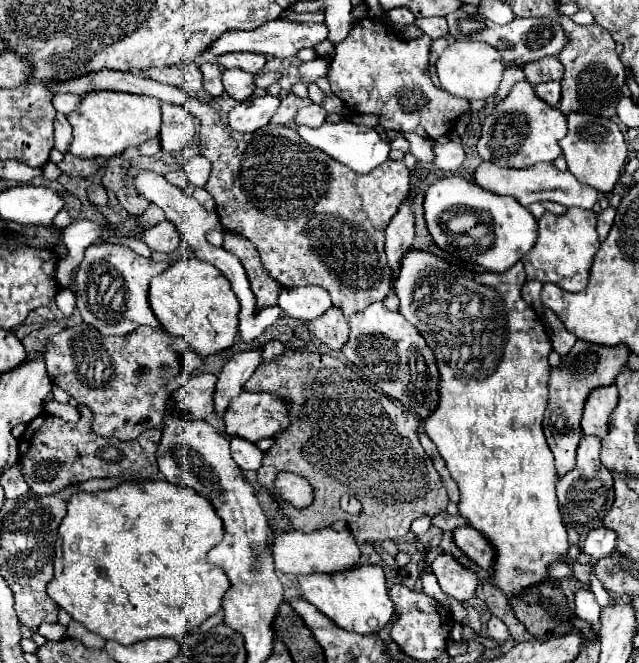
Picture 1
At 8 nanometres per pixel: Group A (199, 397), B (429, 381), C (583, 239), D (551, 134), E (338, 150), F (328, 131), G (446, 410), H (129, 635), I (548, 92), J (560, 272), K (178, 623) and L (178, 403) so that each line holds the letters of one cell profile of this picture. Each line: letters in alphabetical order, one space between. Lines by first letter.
A L
B
C J
D
E F
G
H K
I

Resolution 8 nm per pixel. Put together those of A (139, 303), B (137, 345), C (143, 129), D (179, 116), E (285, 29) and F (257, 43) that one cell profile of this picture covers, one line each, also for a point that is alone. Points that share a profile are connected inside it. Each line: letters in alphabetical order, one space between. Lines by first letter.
A
B
C
D
E F

